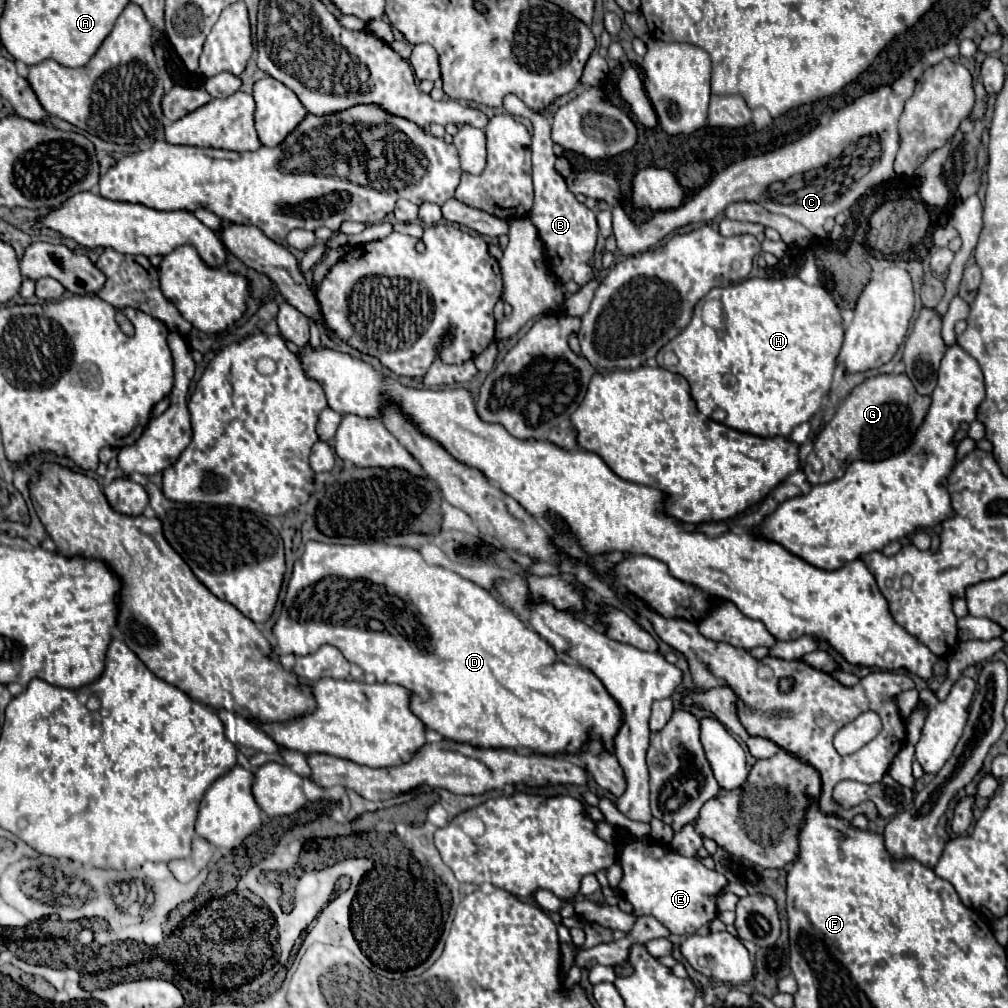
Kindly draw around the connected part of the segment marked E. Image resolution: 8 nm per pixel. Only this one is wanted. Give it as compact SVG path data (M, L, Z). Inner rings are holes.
M630 832L620 836L620 846L618 862L622 866L622 880L618 890L632 904L636 916L654 916L670 930L670 934L678 936L694 934L718 916L716 900L730 884L724 874L710 870L698 858L682 856L652 838L638 840Z

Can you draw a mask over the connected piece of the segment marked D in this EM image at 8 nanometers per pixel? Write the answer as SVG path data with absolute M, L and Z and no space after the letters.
M308 542L304 554L294 562L294 570L288 582L288 592L284 598L284 610L280 612L274 628L274 638L278 640L272 646L272 656L306 656L310 652L316 652L320 646L330 644L336 646L344 658L356 666L360 666L366 674L374 674L378 682L382 684L398 684L404 686L410 692L410 708L412 712L424 722L426 728L432 728L440 732L448 740L456 742L468 742L472 746L480 748L530 748L532 752L540 754L576 754L582 746L582 742L588 738L588 732L592 738L600 738L608 750L612 750L614 734L618 732L622 724L620 708L614 702L614 698L606 692L604 684L592 674L578 666L558 662L554 650L524 622L520 622L514 614L510 614L506 608L502 608L486 590L482 590L478 584L458 576L456 572L450 572L440 566L430 566L424 562L420 552L390 544L354 544L354 546L338 546L338 544L322 544L322 542Z

